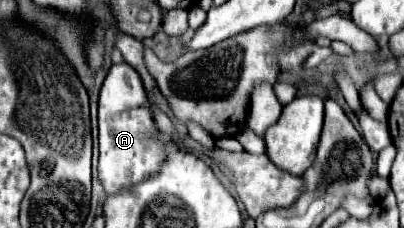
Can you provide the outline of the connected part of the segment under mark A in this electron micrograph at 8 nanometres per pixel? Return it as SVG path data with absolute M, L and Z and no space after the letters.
M125 61L111 65L99 93L99 181L105 193L117 193L119 187L135 185L157 171L163 153L147 135L149 129L155 129L155 123L139 73Z

